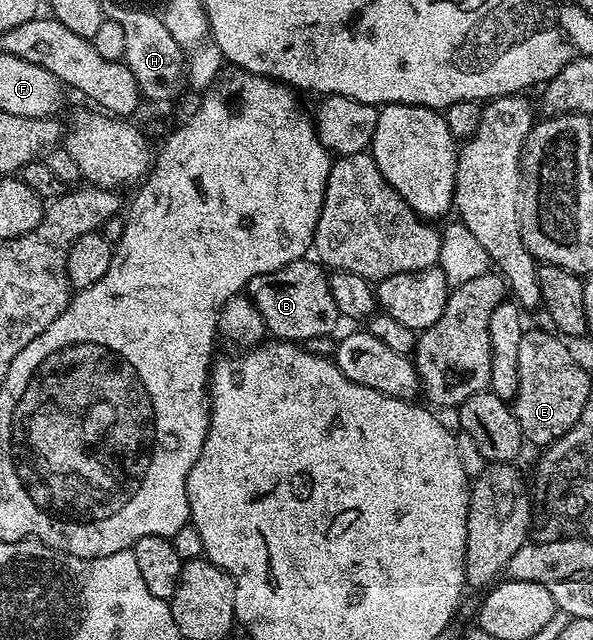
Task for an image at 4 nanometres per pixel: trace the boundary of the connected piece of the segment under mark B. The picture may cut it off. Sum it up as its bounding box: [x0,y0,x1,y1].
[245,259,340,343]

